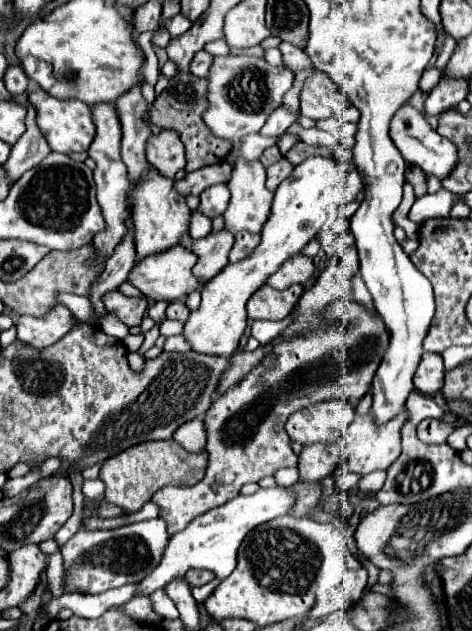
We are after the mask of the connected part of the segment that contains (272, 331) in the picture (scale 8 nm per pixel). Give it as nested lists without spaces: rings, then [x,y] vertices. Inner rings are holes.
[[[288,317],[282,321],[254,321],[250,327],[252,337],[256,337],[262,345],[270,343],[274,337],[278,337],[288,327]]]

